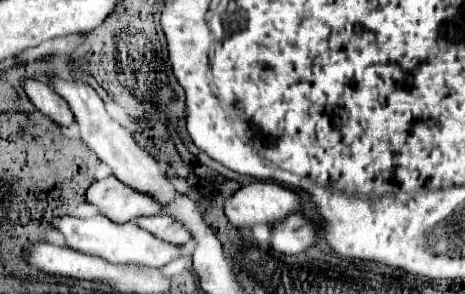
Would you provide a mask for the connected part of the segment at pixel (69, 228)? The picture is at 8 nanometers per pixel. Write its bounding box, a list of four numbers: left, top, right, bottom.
[54,216,182,268]

